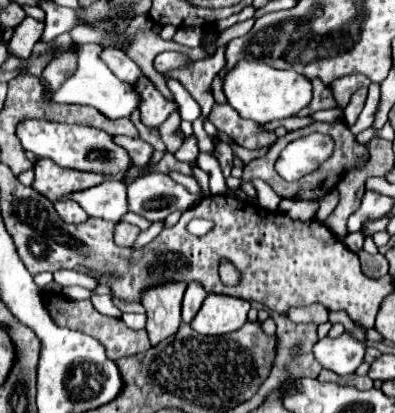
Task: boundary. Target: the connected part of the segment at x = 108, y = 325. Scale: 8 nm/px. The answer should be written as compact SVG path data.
M43 292L43 304L45 304L45 308L47 308L47 312L49 312L49 316L53 318L55 324L97 338L105 346L107 356L113 362L123 358L123 356L133 356L137 352L145 352L145 350L151 348L145 330L131 330L121 318L111 318L111 316L99 314L95 310L95 306L91 304L91 300L71 300L71 298L63 296L63 294Z

